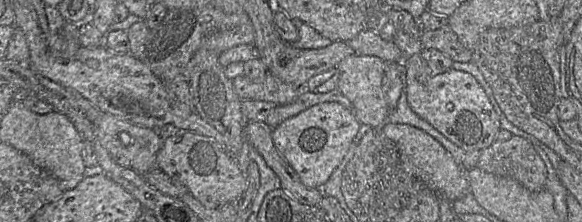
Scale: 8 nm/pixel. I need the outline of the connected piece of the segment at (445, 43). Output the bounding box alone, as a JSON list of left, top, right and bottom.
[421,25,474,62]

